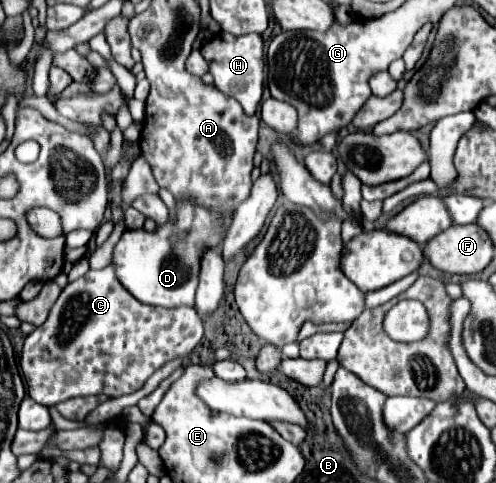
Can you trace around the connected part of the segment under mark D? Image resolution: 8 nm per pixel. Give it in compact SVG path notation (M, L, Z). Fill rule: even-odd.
M189 197L177 199L175 207L175 217L169 215L165 225L157 225L155 231L127 229L113 249L111 265L115 267L119 283L147 305L193 307L203 253L221 245L233 221L233 211L221 213L219 209L205 209Z

